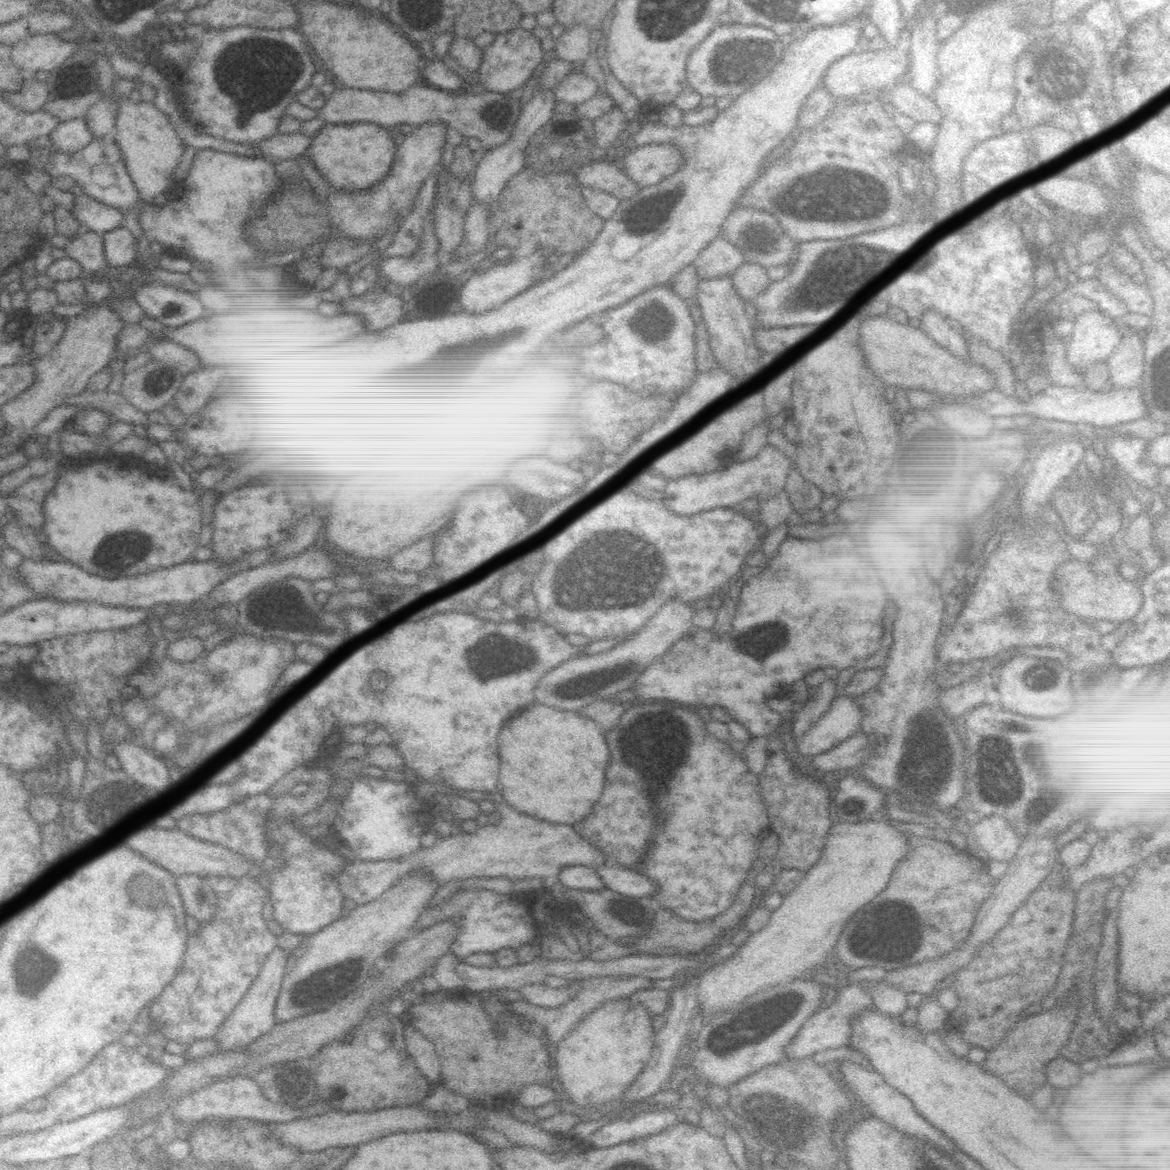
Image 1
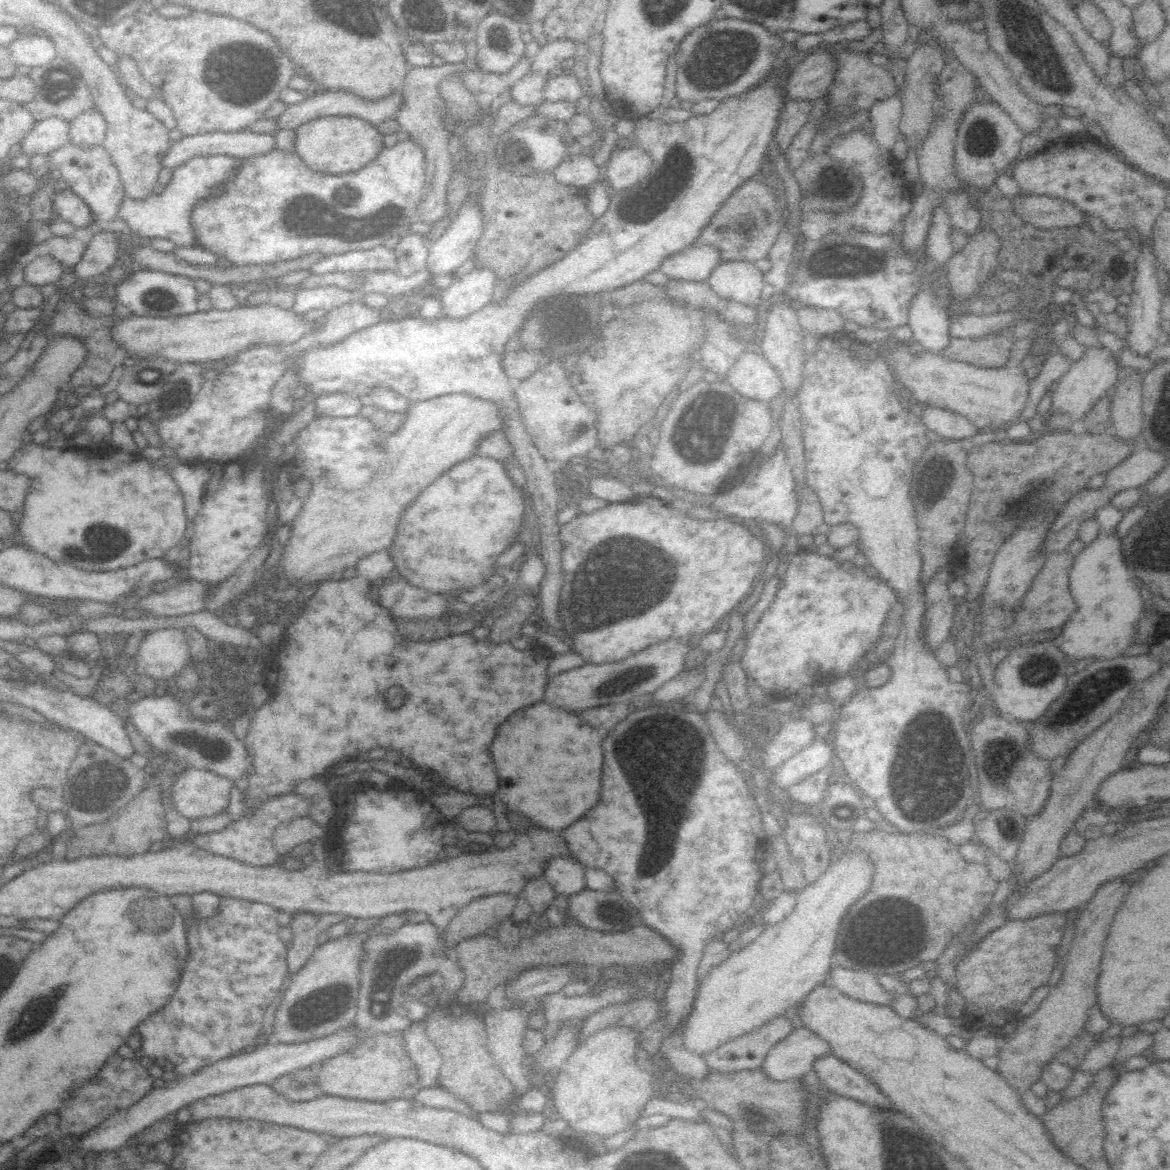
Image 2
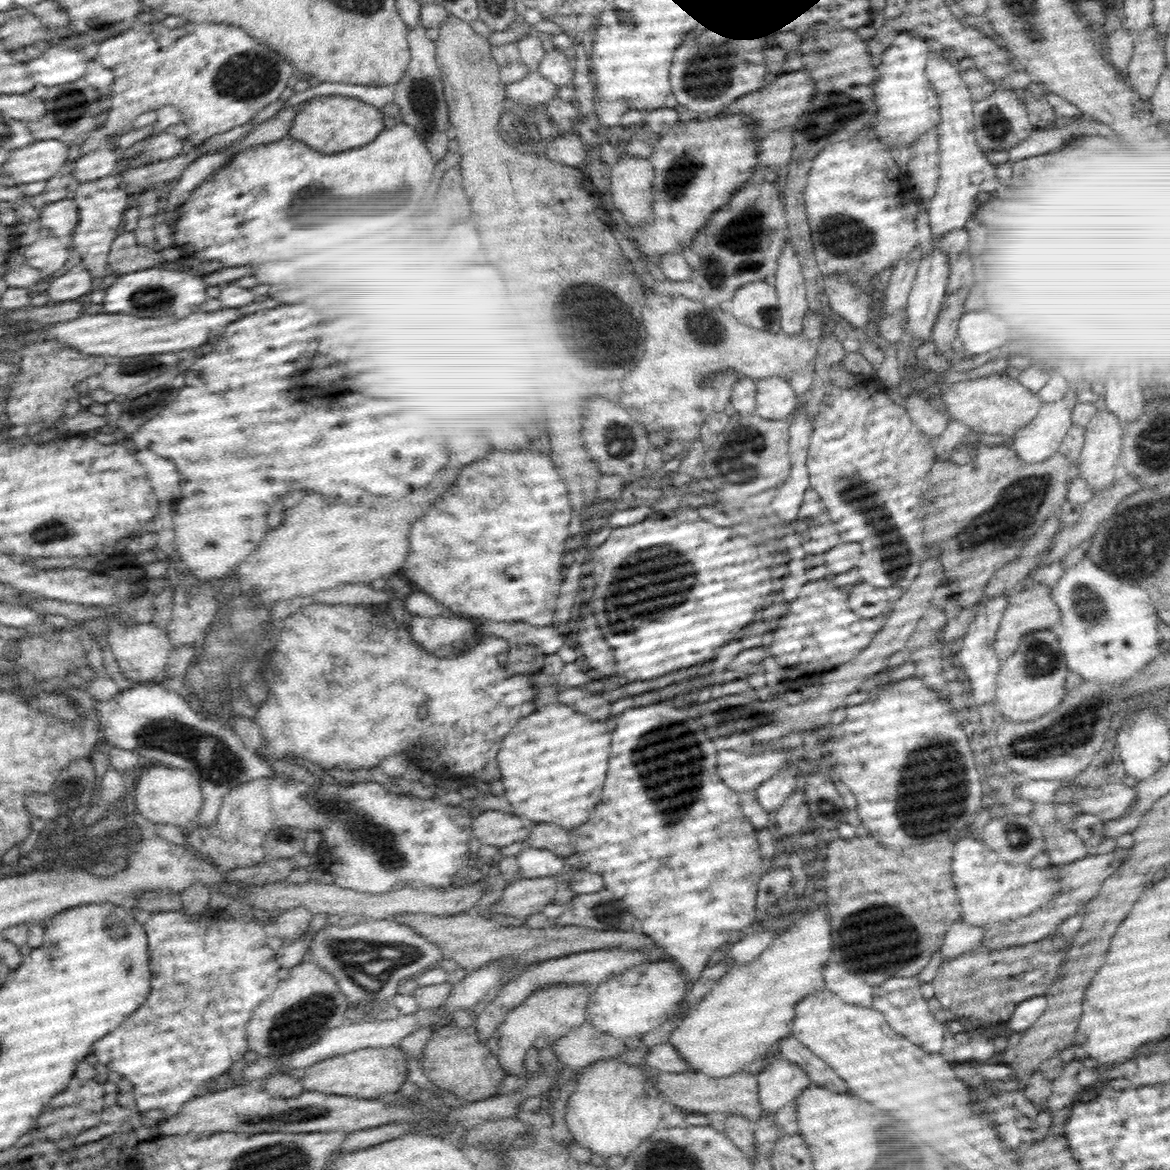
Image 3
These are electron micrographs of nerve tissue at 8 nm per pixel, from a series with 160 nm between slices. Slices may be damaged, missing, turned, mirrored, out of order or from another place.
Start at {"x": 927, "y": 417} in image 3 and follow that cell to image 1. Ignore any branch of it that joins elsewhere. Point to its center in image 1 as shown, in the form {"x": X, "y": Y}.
{"x": 963, "y": 419}

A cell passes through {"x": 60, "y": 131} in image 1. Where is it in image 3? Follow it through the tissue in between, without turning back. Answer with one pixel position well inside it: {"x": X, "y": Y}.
{"x": 39, "y": 162}

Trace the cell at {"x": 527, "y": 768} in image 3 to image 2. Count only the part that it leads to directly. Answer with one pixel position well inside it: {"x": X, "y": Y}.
{"x": 549, "y": 764}

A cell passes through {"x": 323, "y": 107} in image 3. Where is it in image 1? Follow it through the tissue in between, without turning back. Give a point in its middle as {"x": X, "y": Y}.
{"x": 351, "y": 157}

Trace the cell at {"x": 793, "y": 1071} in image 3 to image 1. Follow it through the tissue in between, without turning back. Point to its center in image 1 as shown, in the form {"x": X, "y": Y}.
{"x": 832, "y": 1028}

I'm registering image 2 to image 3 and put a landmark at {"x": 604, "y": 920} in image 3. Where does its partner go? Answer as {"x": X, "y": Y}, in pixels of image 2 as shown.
{"x": 595, "y": 918}

